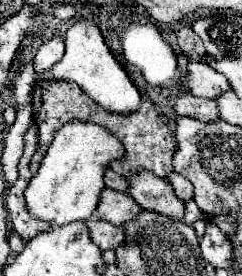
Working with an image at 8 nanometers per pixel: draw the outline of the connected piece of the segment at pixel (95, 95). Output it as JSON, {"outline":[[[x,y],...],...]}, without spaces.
{"outline":[[[75,23],[65,33],[65,55],[63,59],[51,67],[51,71],[41,75],[43,81],[47,79],[65,79],[77,83],[97,105],[101,105],[107,111],[115,111],[121,115],[133,113],[141,105],[141,95],[137,87],[131,83],[123,67],[115,61],[109,47],[105,45],[97,25],[91,23]]]}

